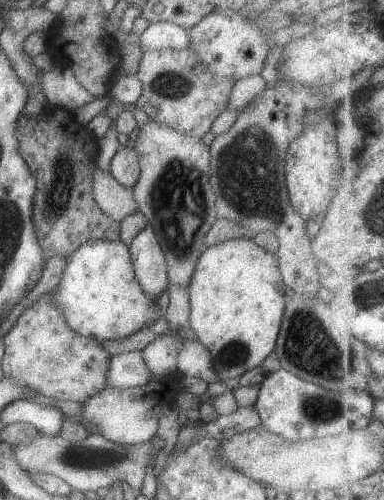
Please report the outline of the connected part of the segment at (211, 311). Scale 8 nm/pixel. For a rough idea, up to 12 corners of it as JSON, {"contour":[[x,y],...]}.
{"contour":[[251,238],[207,246],[187,326],[220,379],[274,349],[278,257]]}

